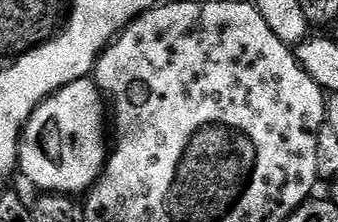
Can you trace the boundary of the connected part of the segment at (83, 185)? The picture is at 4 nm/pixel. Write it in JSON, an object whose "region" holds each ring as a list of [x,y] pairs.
{"region":[[[92,78],[71,81],[38,105],[21,132],[17,148],[19,171],[42,192],[80,196],[97,182],[105,168],[107,100]]]}

